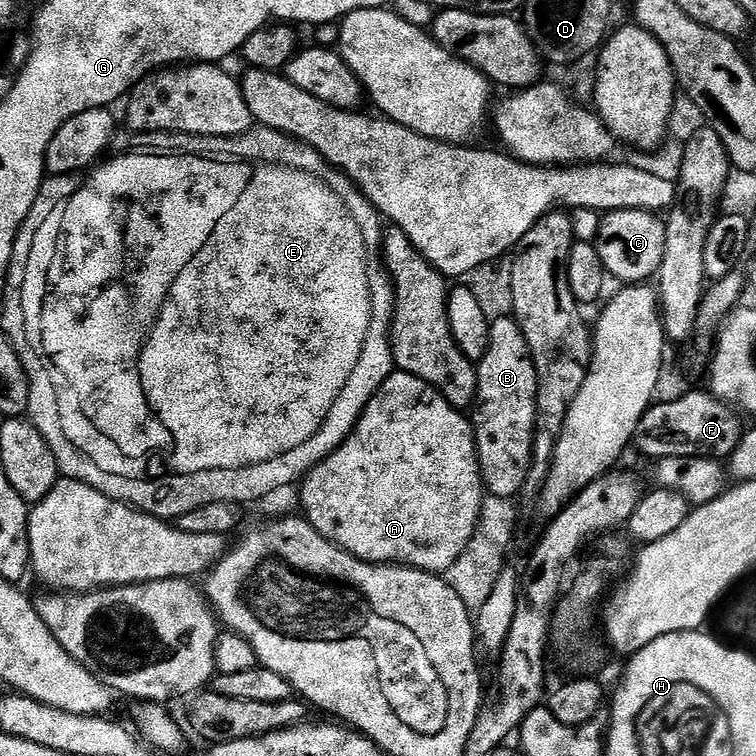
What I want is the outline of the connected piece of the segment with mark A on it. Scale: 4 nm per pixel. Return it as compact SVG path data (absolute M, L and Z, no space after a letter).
M394 370L382 382L382 386L370 398L363 412L360 413L360 421L353 427L352 433L335 448L321 464L316 465L307 476L303 477L300 488L300 504L304 507L303 519L318 530L332 544L337 544L342 550L346 550L352 556L365 560L368 564L390 564L406 568L421 568L424 572L444 574L466 550L470 538L474 534L474 526L478 522L480 503L486 495L484 482L480 478L480 459L476 457L476 437L472 431L469 417L461 409L450 406L446 398L442 398L440 392L433 390L429 384L414 378L414 374Z

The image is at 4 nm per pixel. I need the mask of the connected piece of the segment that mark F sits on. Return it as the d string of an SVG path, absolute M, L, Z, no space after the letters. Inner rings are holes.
M690 390L674 402L653 403L648 413L638 422L634 448L644 456L652 456L653 461L691 456L709 458L731 456L742 435L742 427L740 428L739 422L736 421L737 413L731 407L720 403L707 391L704 392Z

